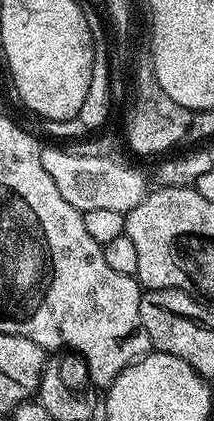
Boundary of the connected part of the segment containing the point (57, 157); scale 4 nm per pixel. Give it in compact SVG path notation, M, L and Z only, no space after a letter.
M43 146L40 161L52 177L56 189L60 189L60 197L68 201L77 211L92 209L116 209L123 213L130 211L148 194L146 179L134 167L126 163L117 163L117 158L82 157L71 153L65 146Z

